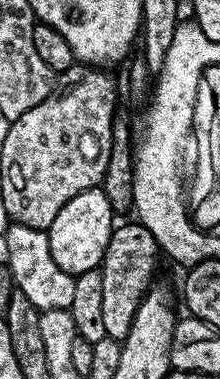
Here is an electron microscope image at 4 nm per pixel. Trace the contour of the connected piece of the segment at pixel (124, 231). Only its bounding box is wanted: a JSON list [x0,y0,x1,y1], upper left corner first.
[102,221,160,339]

